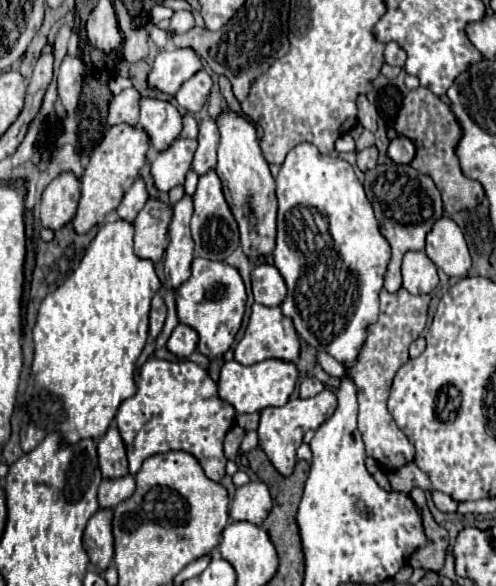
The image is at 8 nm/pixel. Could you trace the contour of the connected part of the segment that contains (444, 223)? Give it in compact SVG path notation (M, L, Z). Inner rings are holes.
M449 218L435 222L433 230L427 234L425 252L433 260L433 264L447 276L465 278L471 268L471 256L465 236L461 228Z

